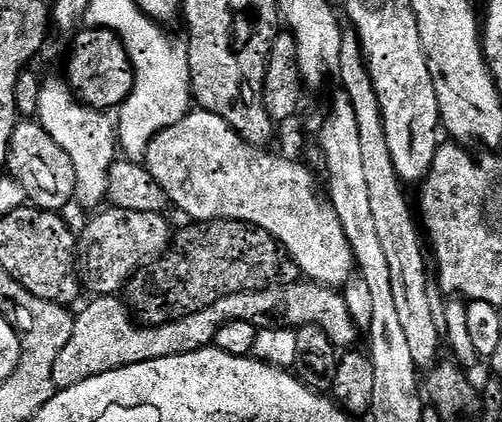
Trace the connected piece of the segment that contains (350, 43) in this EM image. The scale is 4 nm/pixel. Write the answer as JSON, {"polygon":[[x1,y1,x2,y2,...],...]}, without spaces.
{"polygon":[[355,32,344,37,338,71,340,76,343,76,342,91,347,93,353,110,357,112,365,180,369,183,369,204,373,211,377,236,381,239,381,248,385,251,385,260,389,263,389,281,393,283,393,300,397,303,400,323,413,355,413,364,420,368,431,368,440,361,439,345,444,345,445,338,441,333,441,318,437,313,437,306,435,310,434,304,431,303,431,286,427,283,429,258,428,255,427,258,423,255,425,238,421,233,412,199,410,202,403,191,406,190,405,183,397,176,397,168,393,168,393,156,389,156,389,143,385,140,381,104,377,104,377,92,367,60,363,56,361,39]]}

